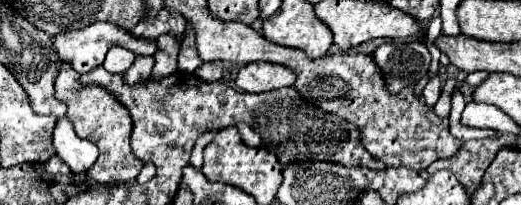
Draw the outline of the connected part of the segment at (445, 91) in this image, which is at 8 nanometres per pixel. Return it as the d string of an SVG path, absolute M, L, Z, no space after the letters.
M448 79L442 89L440 100L434 104L434 112L438 116L448 116L451 109L451 95L457 85L456 79Z

